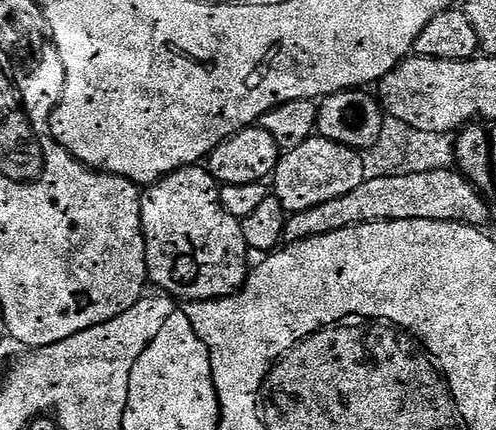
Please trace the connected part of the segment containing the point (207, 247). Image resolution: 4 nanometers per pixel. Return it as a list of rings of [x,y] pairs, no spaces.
[[[204,166],[184,167],[163,177],[141,200],[148,282],[164,294],[190,303],[236,295],[251,274],[251,252],[241,225],[242,220],[221,204],[221,187]]]

